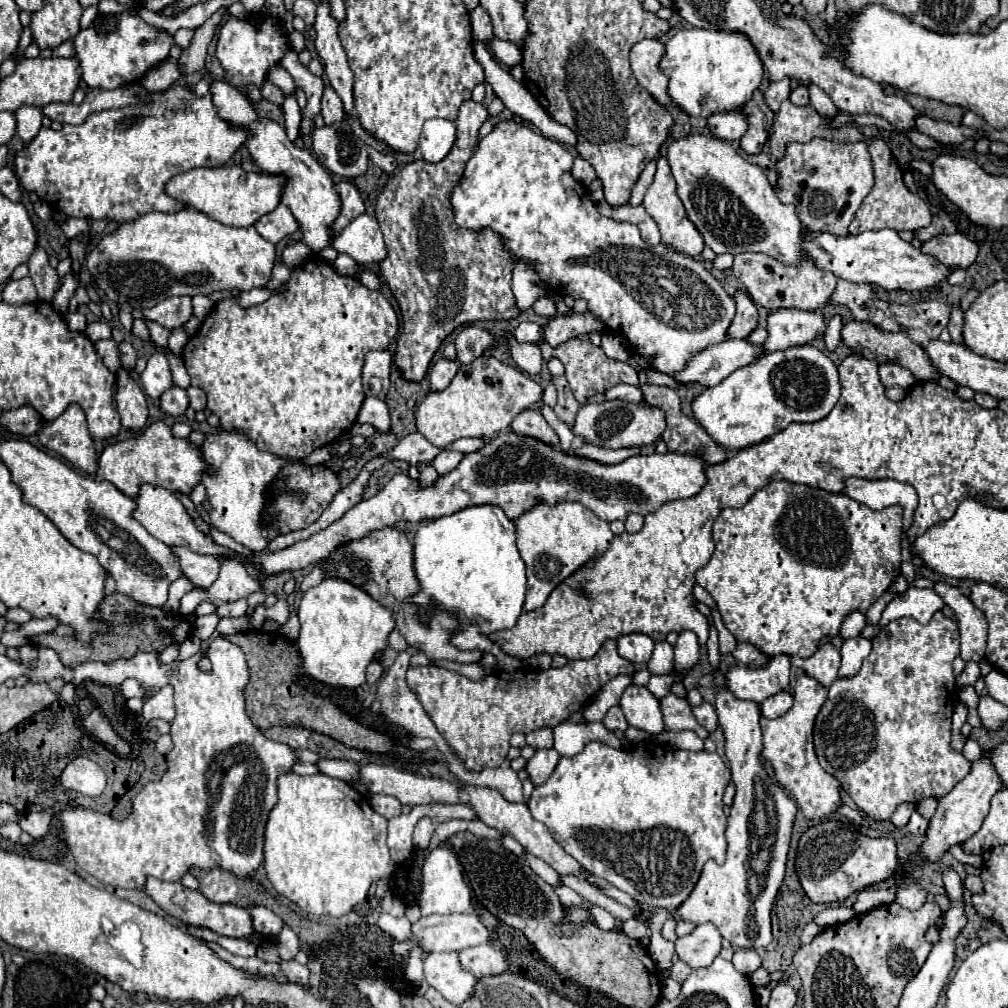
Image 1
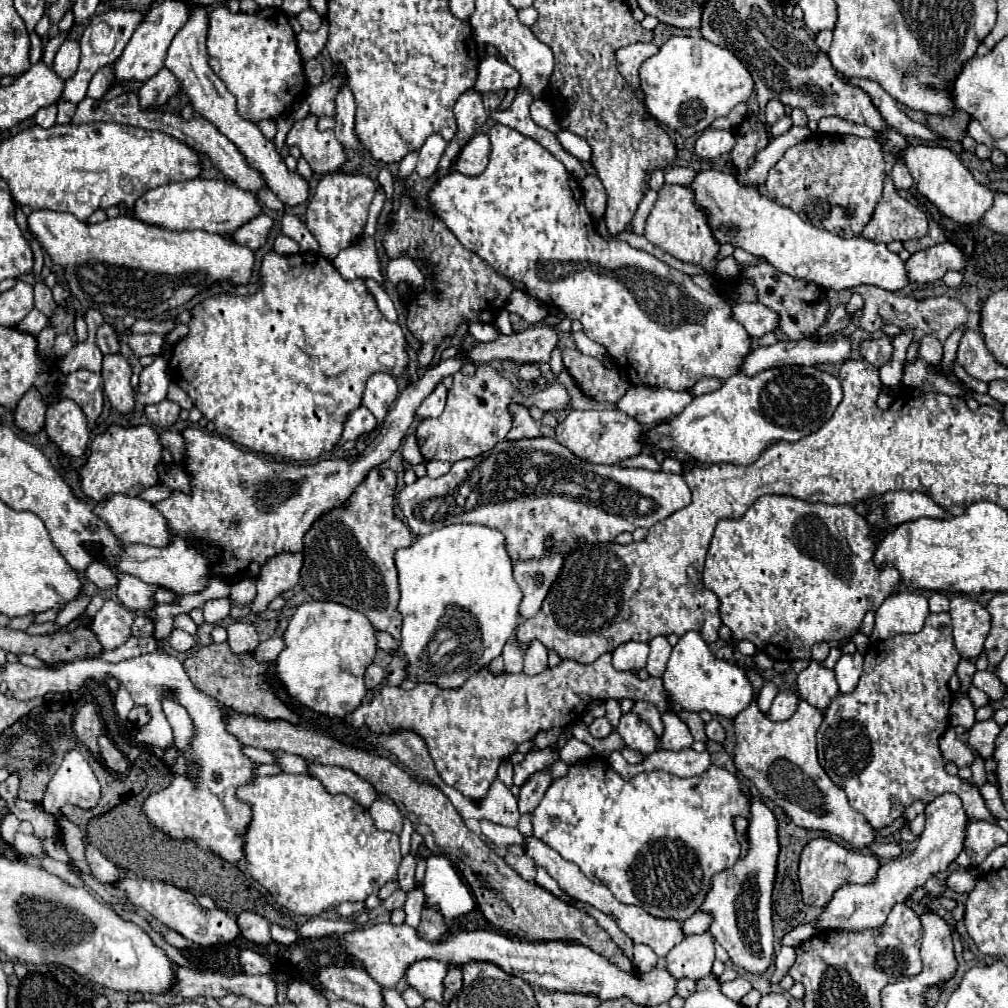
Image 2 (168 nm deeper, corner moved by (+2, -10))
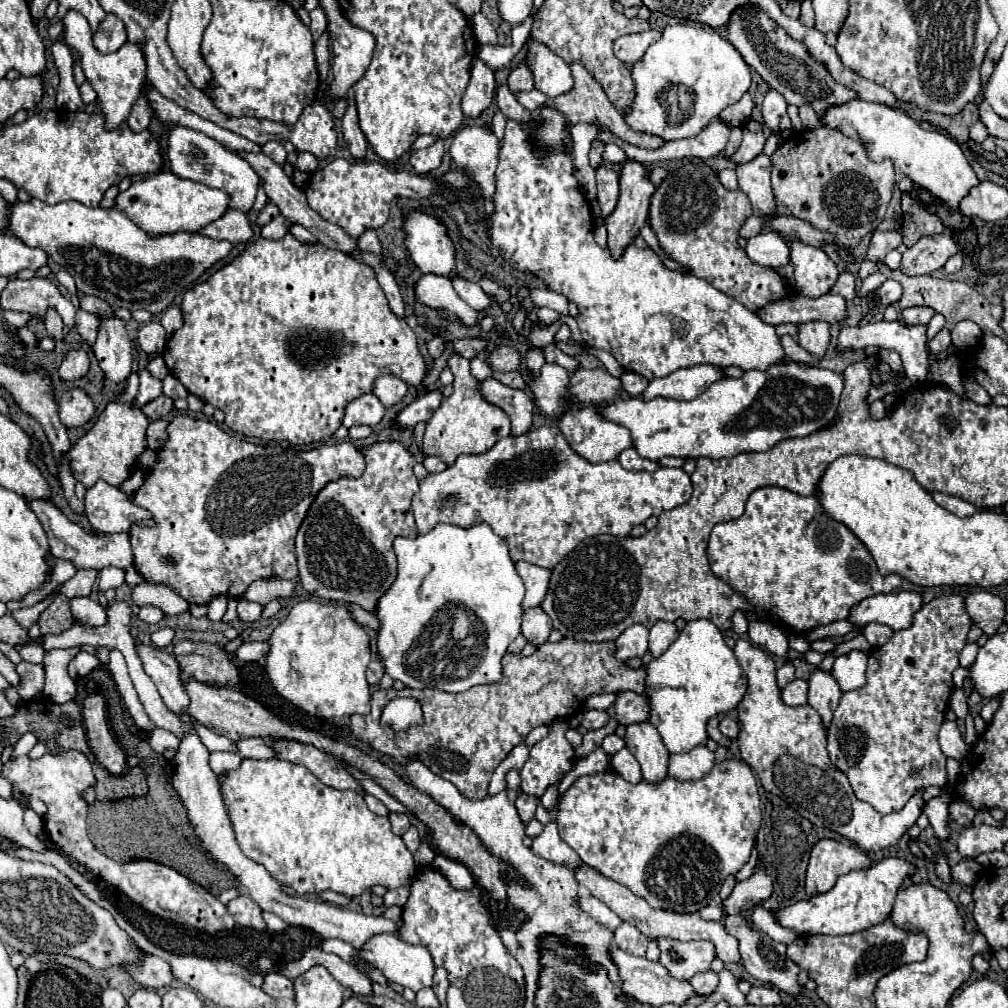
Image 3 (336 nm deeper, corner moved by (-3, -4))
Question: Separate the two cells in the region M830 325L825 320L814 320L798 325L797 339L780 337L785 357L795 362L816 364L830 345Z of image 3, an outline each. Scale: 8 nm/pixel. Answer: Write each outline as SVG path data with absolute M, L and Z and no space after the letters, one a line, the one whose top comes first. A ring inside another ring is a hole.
M814 320L798 325L797 343L816 361L822 359L830 345L830 325L825 320Z
M785 335L780 337L780 341L787 359L804 364L816 364L815 357L800 347L800 344L797 343L797 339L791 338L790 335Z

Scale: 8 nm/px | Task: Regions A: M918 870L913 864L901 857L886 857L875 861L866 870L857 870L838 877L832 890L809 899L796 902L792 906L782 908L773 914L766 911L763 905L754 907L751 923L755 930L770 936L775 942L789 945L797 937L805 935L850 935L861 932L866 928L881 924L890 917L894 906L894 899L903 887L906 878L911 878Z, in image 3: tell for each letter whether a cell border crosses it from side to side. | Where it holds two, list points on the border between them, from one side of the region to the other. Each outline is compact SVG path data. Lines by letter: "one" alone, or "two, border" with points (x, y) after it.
A: two, border (774, 914), (781, 925), (791, 927), (797, 936)

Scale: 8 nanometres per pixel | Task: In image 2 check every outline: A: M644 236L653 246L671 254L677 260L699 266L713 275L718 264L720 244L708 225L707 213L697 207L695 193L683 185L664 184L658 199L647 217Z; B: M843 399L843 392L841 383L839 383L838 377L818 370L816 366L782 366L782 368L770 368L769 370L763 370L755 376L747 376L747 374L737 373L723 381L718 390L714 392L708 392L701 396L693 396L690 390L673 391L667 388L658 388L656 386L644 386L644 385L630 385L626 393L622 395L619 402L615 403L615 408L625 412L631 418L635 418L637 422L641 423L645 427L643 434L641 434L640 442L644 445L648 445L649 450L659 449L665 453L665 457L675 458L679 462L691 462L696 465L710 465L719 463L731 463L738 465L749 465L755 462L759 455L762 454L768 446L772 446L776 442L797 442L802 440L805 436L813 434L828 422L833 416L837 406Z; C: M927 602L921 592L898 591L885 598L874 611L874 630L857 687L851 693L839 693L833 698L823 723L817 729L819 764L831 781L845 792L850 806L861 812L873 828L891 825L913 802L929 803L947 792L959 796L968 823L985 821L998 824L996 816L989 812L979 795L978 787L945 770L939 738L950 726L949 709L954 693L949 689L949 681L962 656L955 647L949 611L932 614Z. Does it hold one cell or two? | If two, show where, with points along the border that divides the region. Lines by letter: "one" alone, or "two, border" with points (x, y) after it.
A: one
B: two, border (696, 397), (675, 415), (659, 419), (645, 428)
C: two, border (929, 612), (919, 631), (898, 633), (887, 639), (871, 641)

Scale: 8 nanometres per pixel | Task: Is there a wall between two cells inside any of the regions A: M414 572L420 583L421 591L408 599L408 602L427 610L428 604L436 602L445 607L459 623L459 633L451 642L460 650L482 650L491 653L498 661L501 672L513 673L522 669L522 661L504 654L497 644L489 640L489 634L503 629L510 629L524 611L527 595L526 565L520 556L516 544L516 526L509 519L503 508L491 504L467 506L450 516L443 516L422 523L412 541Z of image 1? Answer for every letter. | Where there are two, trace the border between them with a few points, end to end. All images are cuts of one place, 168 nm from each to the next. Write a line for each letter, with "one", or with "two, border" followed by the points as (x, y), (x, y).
A: one

